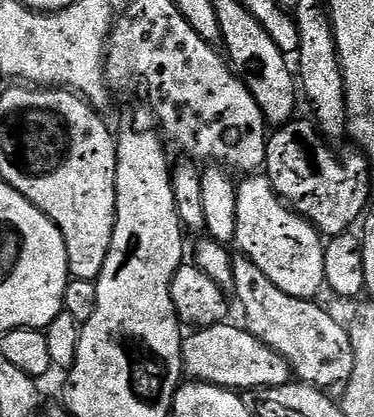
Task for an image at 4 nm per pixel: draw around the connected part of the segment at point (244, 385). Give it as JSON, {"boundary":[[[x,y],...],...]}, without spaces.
{"boundary":[[[222,324],[219,326],[202,326],[192,331],[193,335],[186,337],[181,344],[181,365],[184,373],[195,382],[209,382],[212,386],[223,386],[227,390],[234,392],[246,392],[245,390],[260,391],[262,388],[271,386],[285,386],[294,377],[293,370],[289,367],[289,362],[271,349],[263,340],[259,340],[250,330],[242,328],[240,325],[229,326]]]}

